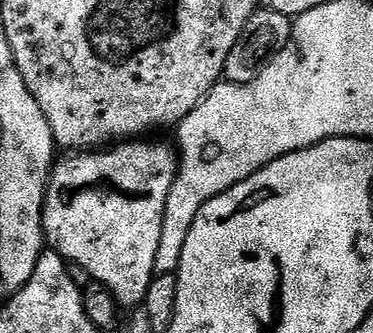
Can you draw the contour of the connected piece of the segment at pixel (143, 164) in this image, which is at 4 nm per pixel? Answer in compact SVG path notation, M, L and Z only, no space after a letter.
M121 142L107 150L84 150L55 165L44 196L44 238L47 247L69 264L84 266L97 284L106 285L122 306L143 305L152 277L157 275L158 242L166 200L176 181L178 156L164 144Z

